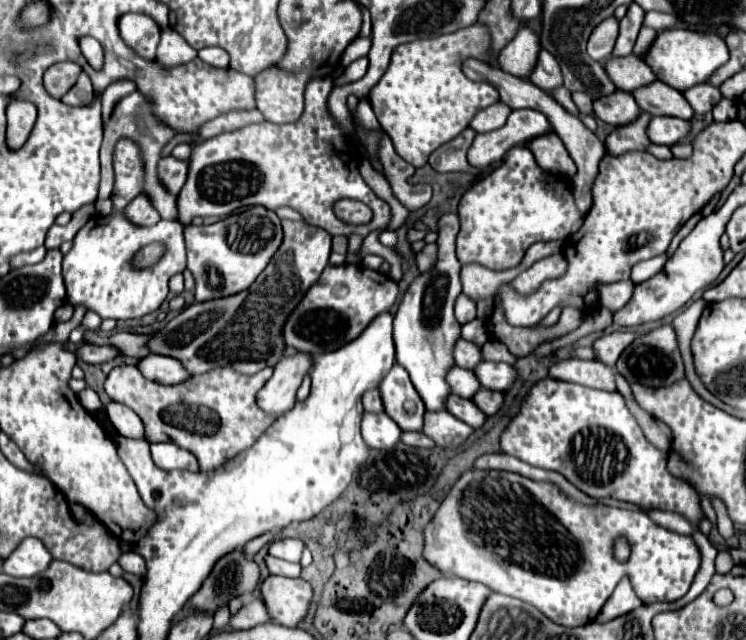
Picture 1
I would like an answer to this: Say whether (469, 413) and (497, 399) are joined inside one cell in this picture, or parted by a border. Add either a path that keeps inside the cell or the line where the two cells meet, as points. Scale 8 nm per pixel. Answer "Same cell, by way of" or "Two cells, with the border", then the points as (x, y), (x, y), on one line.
Two cells, with the border (473, 400), (474, 403), (479, 407), (479, 410), (482, 410), (487, 416)

